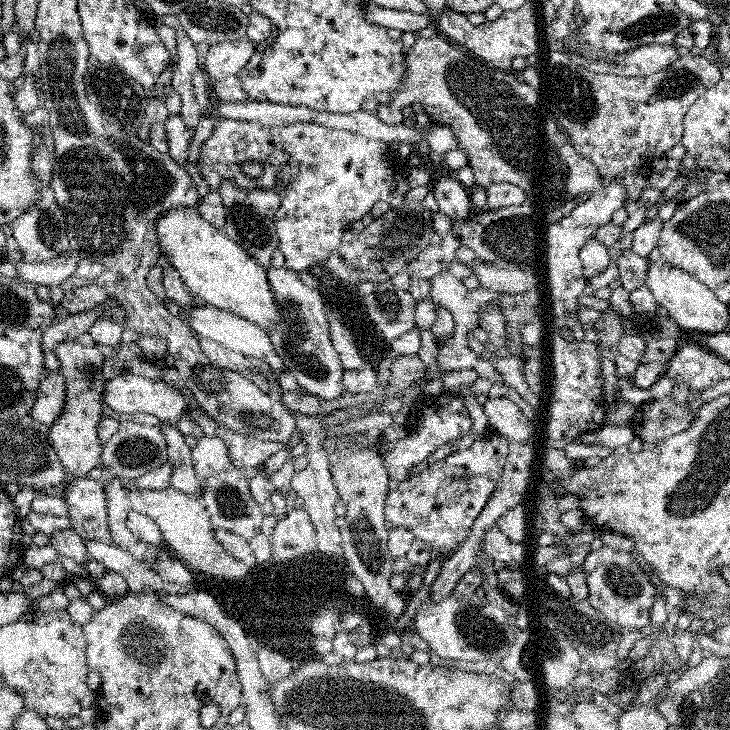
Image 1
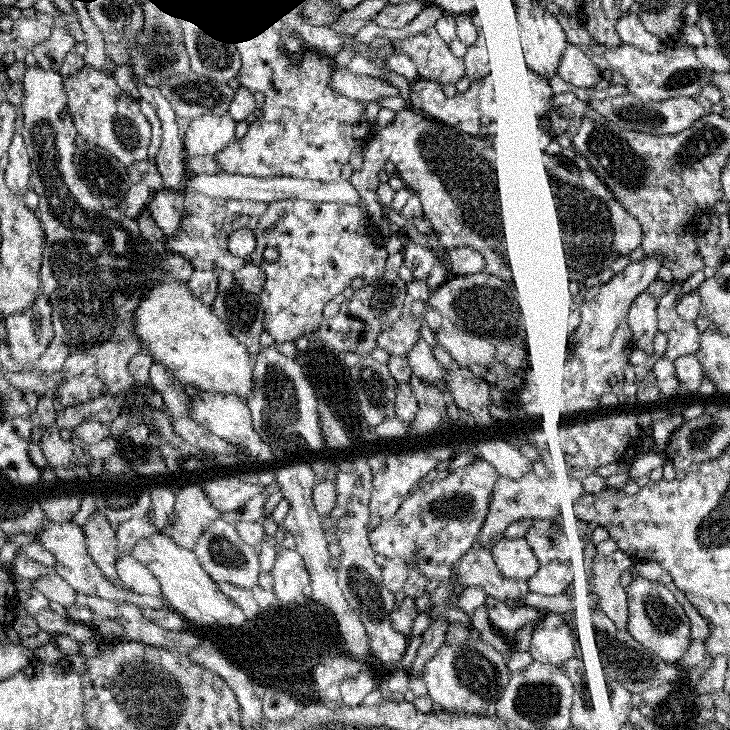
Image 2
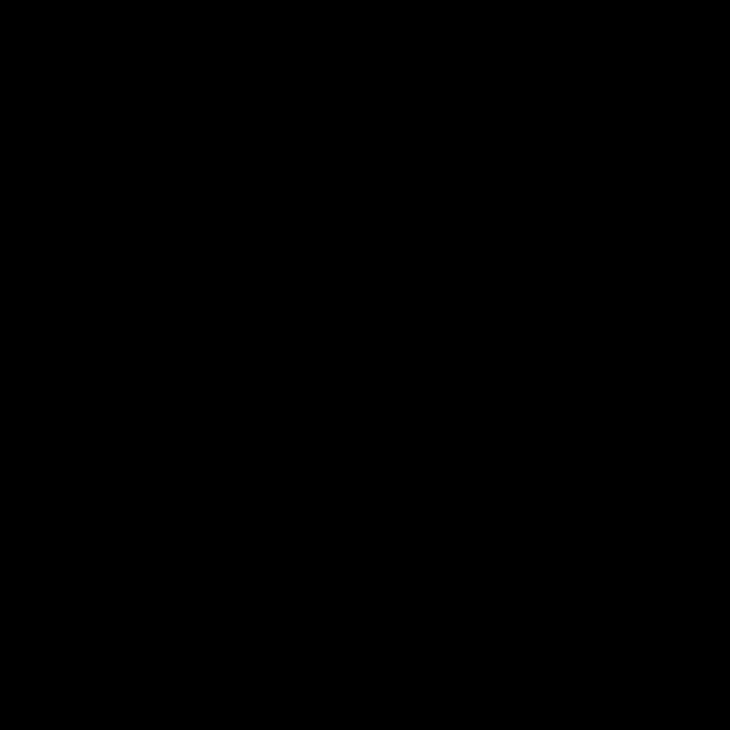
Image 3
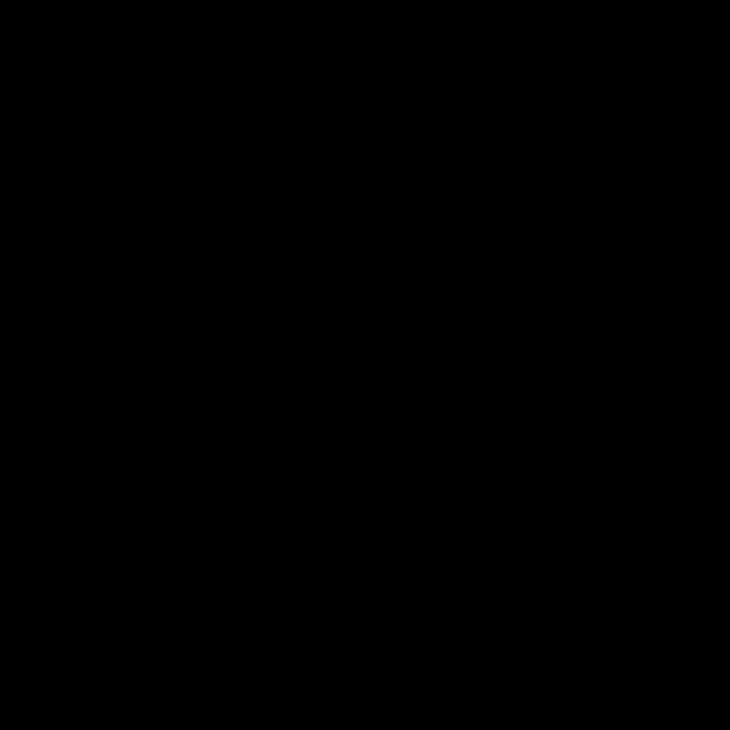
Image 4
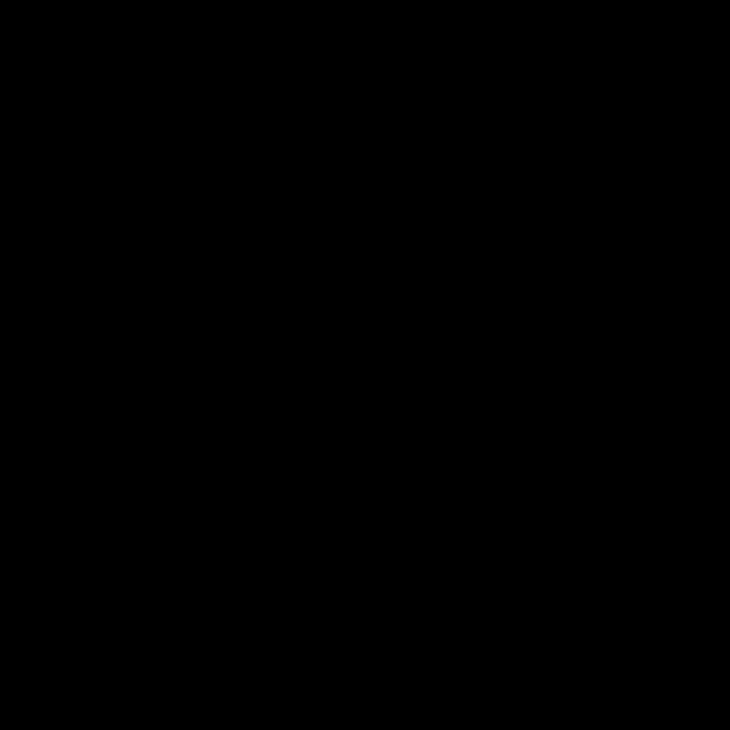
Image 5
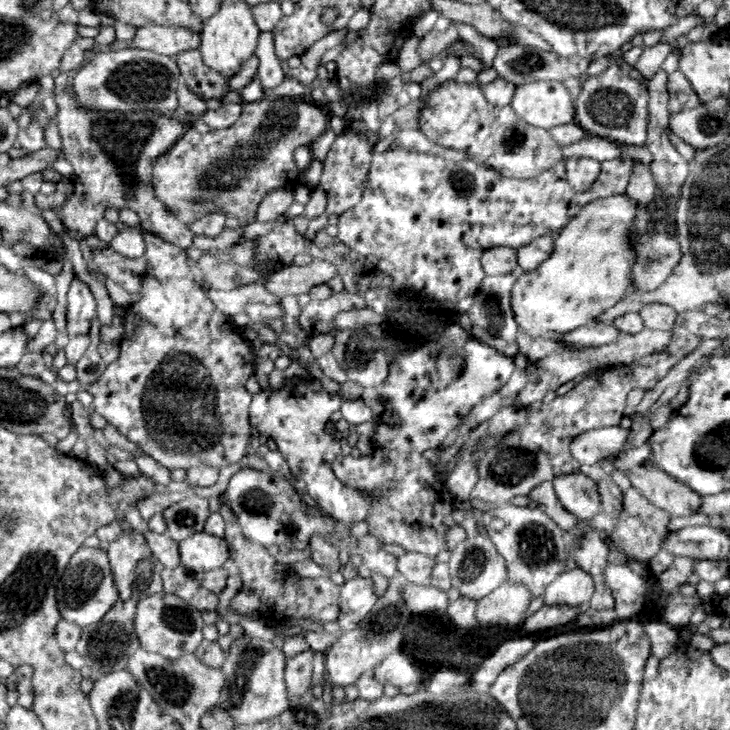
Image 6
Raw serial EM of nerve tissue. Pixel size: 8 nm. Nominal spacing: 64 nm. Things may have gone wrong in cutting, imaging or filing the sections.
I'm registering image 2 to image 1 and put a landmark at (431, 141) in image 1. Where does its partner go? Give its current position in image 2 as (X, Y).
(402, 207)

